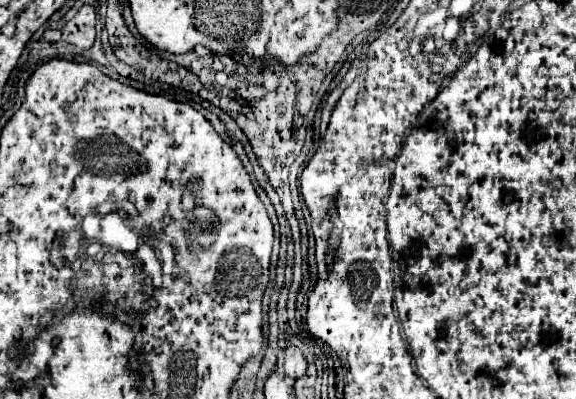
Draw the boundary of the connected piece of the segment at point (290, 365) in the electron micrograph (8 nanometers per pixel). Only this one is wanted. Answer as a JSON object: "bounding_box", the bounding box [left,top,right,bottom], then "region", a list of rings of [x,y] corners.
{"bounding_box":[283,346,307,380],"region":[[[289,346],[289,348],[285,350],[283,368],[285,368],[285,374],[287,374],[289,378],[295,378],[295,380],[301,378],[301,376],[305,374],[305,370],[307,370],[307,360],[305,360],[303,352],[301,352],[299,348],[295,348],[295,346]]]}

